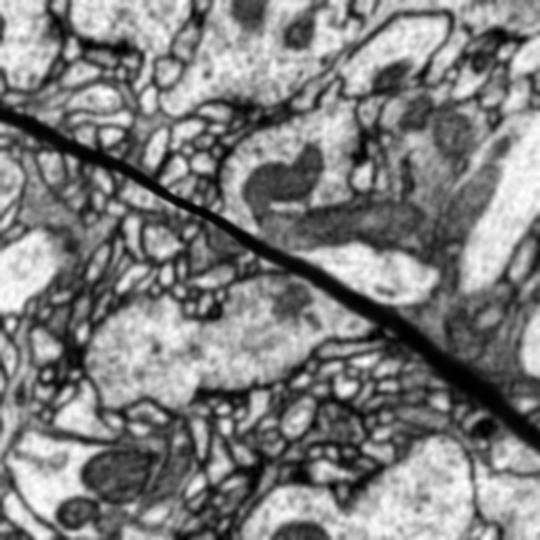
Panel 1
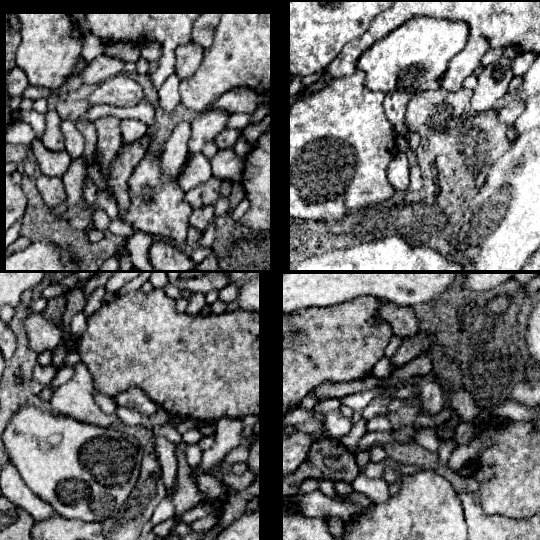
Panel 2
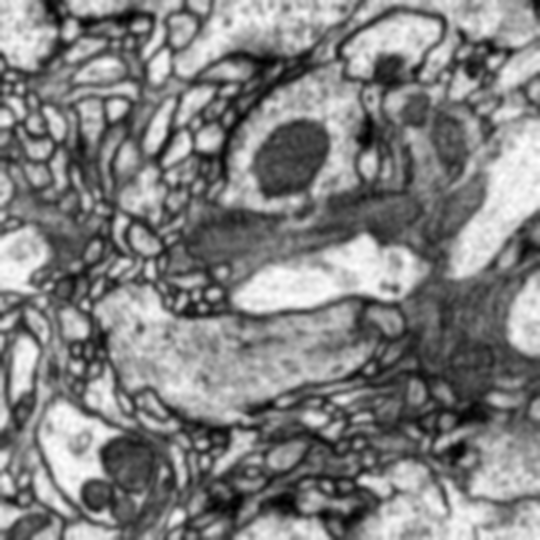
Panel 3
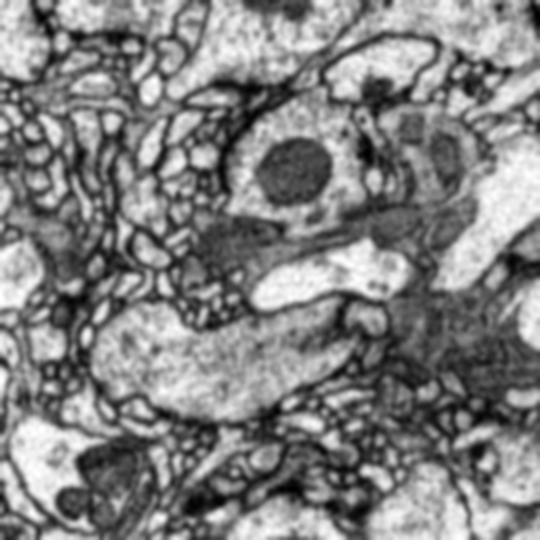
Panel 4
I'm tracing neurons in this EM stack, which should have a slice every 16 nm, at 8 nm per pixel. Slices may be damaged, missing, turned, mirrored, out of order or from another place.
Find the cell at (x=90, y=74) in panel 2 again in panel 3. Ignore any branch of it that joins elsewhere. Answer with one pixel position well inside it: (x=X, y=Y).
(x=85, y=47)

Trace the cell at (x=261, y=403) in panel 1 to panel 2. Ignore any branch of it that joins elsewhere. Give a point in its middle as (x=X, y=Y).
(x=229, y=431)

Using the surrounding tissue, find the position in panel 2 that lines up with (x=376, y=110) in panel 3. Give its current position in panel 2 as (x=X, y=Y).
(x=400, y=121)

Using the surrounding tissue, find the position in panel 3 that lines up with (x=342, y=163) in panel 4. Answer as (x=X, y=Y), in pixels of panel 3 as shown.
(x=339, y=147)

